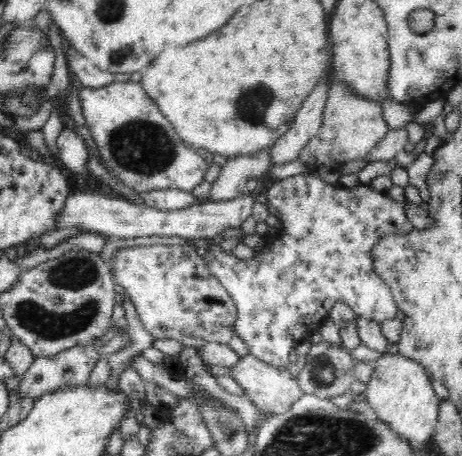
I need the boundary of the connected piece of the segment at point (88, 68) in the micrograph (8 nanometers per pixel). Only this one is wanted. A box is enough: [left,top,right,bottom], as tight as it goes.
[67,43,115,89]

